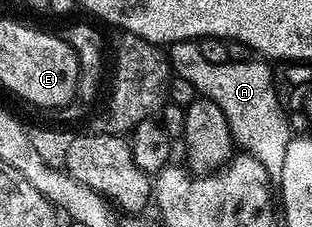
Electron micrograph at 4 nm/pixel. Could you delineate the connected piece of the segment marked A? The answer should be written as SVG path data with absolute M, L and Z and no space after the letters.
M195 40L170 43L169 61L178 77L189 80L195 91L213 100L213 104L225 112L234 145L261 160L272 180L278 180L281 168L285 168L285 152L289 152L293 133L288 111L283 110L283 102L275 91L277 78L273 70L267 67L270 65L263 60L209 64L209 60L201 56L201 48Z

